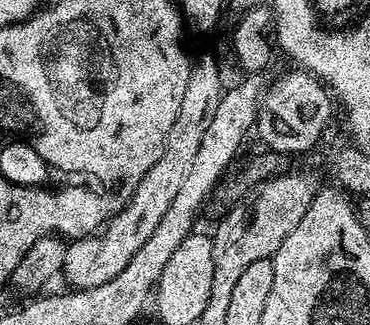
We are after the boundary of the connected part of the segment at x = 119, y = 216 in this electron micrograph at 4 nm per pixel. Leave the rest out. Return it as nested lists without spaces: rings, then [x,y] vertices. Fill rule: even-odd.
[[[211,53],[196,60],[191,67],[189,83],[185,86],[185,95],[181,99],[181,107],[177,111],[177,119],[173,119],[173,127],[169,127],[169,135],[165,139],[165,151],[161,151],[161,159],[149,167],[145,179],[131,196],[127,206],[116,213],[98,233],[90,237],[76,237],[68,244],[65,251],[65,263],[61,274],[62,280],[67,280],[72,290],[92,289],[101,287],[101,283],[109,283],[141,251],[145,239],[157,231],[165,211],[169,211],[169,203],[173,203],[177,190],[181,187],[193,163],[193,155],[201,148],[201,138],[217,111],[217,103],[223,98],[225,84],[219,78],[219,65]]]

